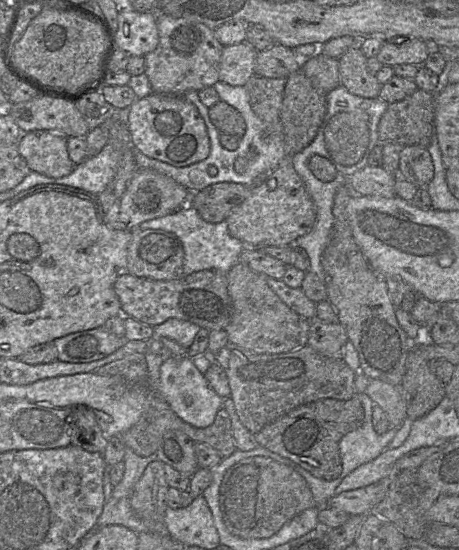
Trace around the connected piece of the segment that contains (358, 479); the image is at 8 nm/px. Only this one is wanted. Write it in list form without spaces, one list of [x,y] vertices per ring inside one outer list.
[[[401,446],[395,449],[387,448],[374,460],[359,466],[343,479],[341,484],[336,488],[335,495],[364,488],[383,478],[392,477],[394,475],[392,464],[386,464],[386,461],[400,453]]]

